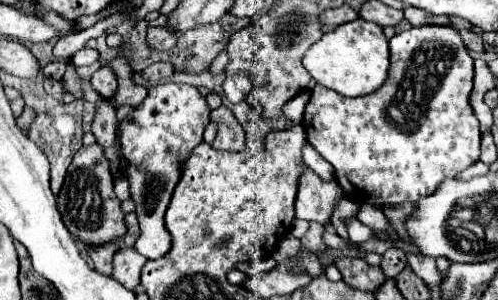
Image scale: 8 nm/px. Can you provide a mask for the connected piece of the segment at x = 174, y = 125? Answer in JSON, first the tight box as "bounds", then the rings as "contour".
{"bounds":[121,83,211,259],"contour":[[[163,83],[149,87],[147,99],[121,123],[121,151],[129,161],[127,179],[131,183],[131,197],[139,217],[141,235],[135,249],[147,259],[159,259],[169,253],[173,241],[165,227],[165,211],[173,189],[181,177],[181,165],[195,145],[203,141],[203,129],[209,123],[211,109],[205,97],[193,85]]]}

